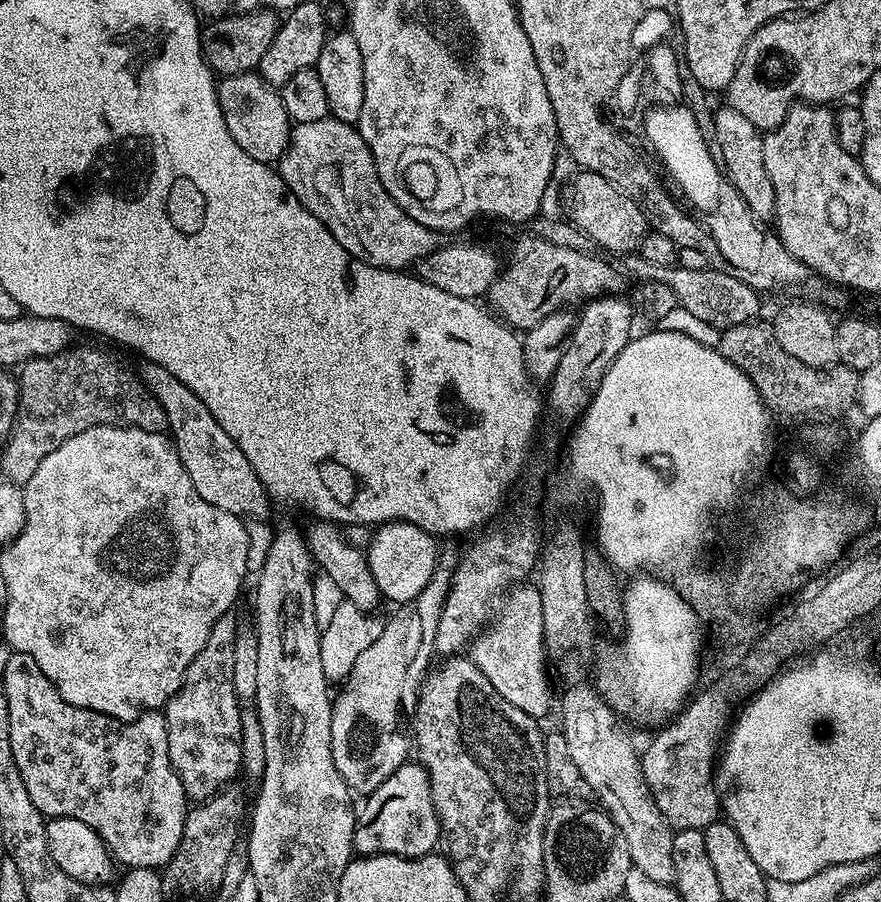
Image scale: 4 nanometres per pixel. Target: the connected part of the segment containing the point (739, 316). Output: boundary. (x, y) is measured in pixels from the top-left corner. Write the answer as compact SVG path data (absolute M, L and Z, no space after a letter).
M639 254L625 255L623 260L623 271L629 277L632 275L636 282L645 280L666 282L666 286L670 286L670 290L674 290L679 307L685 308L695 317L708 322L710 326L719 330L738 326L742 322L761 315L759 313L761 293L746 282L739 280L731 271L720 271L711 266L698 270L688 270L679 266L654 266L654 262L649 262Z

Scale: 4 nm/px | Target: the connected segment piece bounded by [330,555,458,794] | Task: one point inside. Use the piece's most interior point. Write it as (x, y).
(370, 725)

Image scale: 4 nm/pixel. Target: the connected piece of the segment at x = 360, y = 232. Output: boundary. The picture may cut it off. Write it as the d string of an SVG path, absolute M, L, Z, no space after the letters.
M331 116L317 122L296 124L287 150L278 161L278 171L285 189L330 230L332 239L338 241L353 259L377 268L399 271L415 265L440 246L439 233L414 221L385 190L370 148L353 124Z

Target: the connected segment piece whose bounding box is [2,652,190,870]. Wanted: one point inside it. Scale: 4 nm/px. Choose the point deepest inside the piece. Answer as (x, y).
(116, 776)

